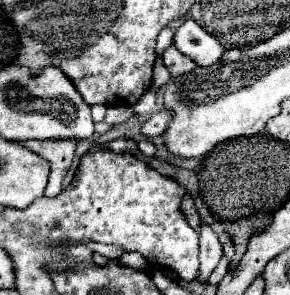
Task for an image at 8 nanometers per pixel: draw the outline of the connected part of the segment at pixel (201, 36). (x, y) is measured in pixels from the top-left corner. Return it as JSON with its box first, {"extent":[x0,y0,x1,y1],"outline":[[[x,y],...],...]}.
{"extent":[174,18,224,66],"outline":[[[188,18],[174,34],[174,46],[192,58],[198,66],[212,66],[224,54],[220,42],[200,28],[192,18]]]}

